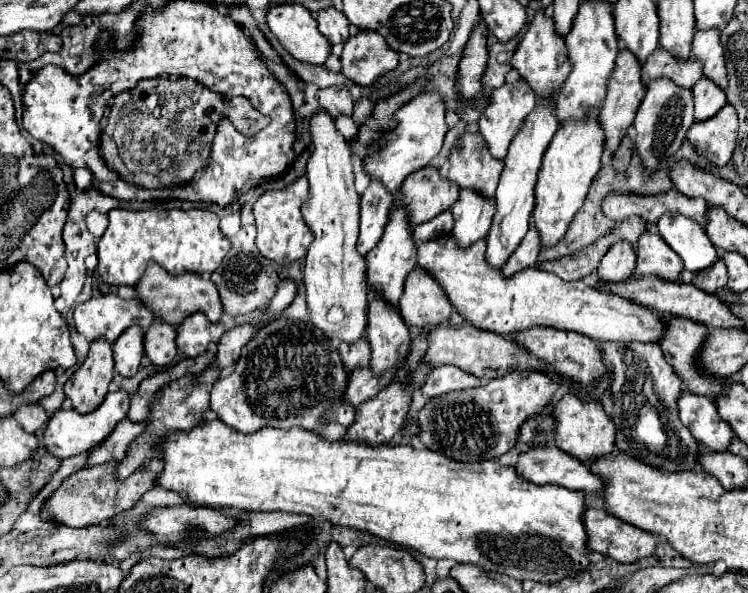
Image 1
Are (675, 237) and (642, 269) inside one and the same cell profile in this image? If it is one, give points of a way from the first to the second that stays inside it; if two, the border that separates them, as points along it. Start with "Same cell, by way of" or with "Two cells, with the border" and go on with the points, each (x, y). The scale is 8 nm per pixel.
Two cells, with the border (654, 229), (658, 232), (658, 235), (661, 235), (661, 238), (665, 240), (665, 242), (678, 254), (678, 257), (682, 260), (682, 265), (684, 269)

